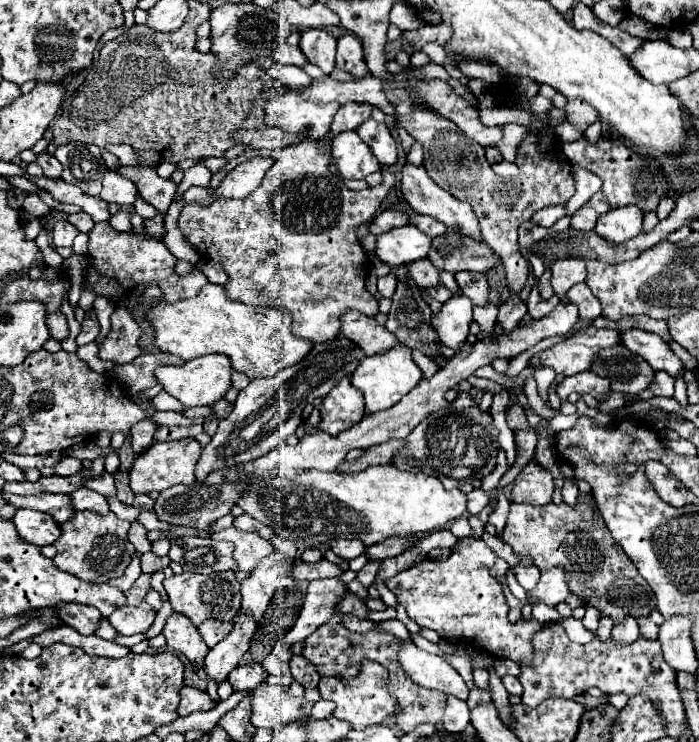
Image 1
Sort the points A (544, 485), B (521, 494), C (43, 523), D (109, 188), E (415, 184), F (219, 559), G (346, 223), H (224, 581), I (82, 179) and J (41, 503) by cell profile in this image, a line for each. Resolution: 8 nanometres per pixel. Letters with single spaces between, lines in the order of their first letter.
A B
C
D
E
F
G
H
I
J

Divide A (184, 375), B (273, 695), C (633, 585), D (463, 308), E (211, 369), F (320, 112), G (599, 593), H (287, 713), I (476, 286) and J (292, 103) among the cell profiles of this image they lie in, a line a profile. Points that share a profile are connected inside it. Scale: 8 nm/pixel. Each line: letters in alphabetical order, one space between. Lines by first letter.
A E
B H
C G
D
F J
I

